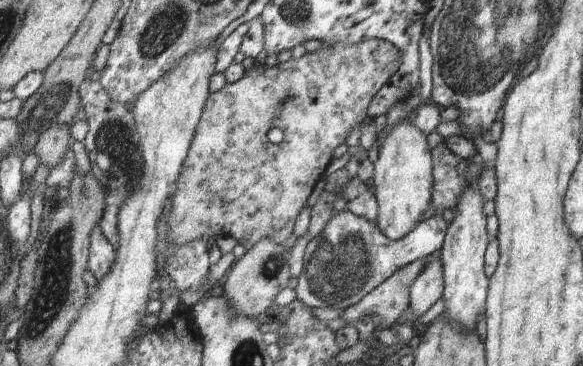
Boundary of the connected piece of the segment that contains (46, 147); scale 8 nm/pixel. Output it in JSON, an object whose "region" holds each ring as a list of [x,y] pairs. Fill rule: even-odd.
{"region":[[[58,123],[41,133],[33,152],[40,158],[40,165],[48,165],[50,171],[62,161],[71,143],[70,127]]]}

